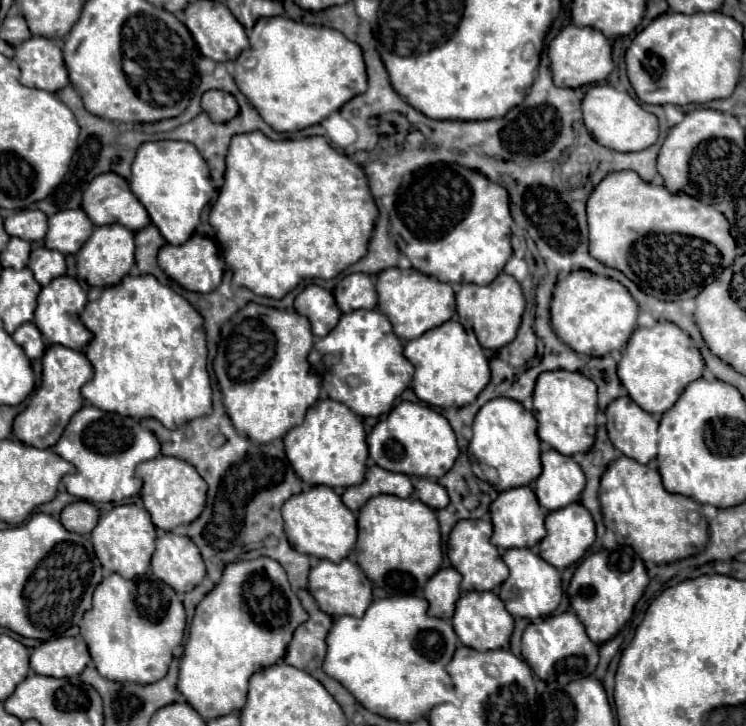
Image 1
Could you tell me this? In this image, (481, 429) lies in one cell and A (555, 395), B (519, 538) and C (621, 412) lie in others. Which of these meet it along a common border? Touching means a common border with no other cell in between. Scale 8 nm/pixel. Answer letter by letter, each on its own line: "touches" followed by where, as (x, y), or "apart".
A: touches (537, 428)
B: touches (515, 486)
C: apart

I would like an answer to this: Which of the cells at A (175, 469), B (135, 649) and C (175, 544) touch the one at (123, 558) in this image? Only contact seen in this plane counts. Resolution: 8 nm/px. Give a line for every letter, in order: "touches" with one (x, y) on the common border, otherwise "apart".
A: touches (151, 519)
B: touches (125, 577)
C: touches (153, 552)

